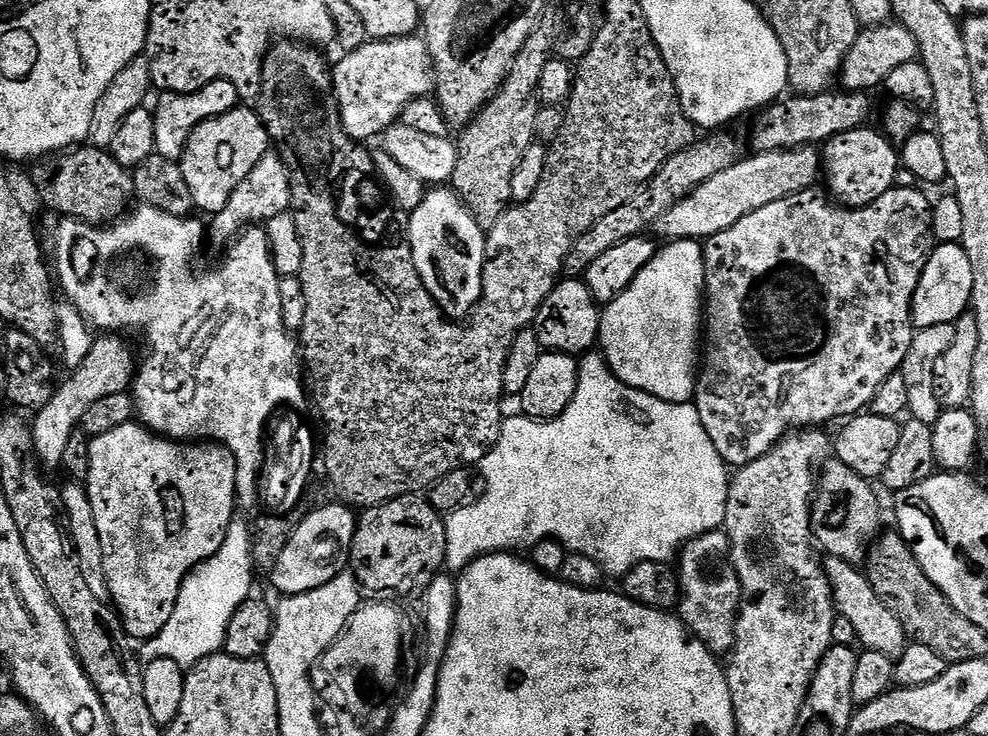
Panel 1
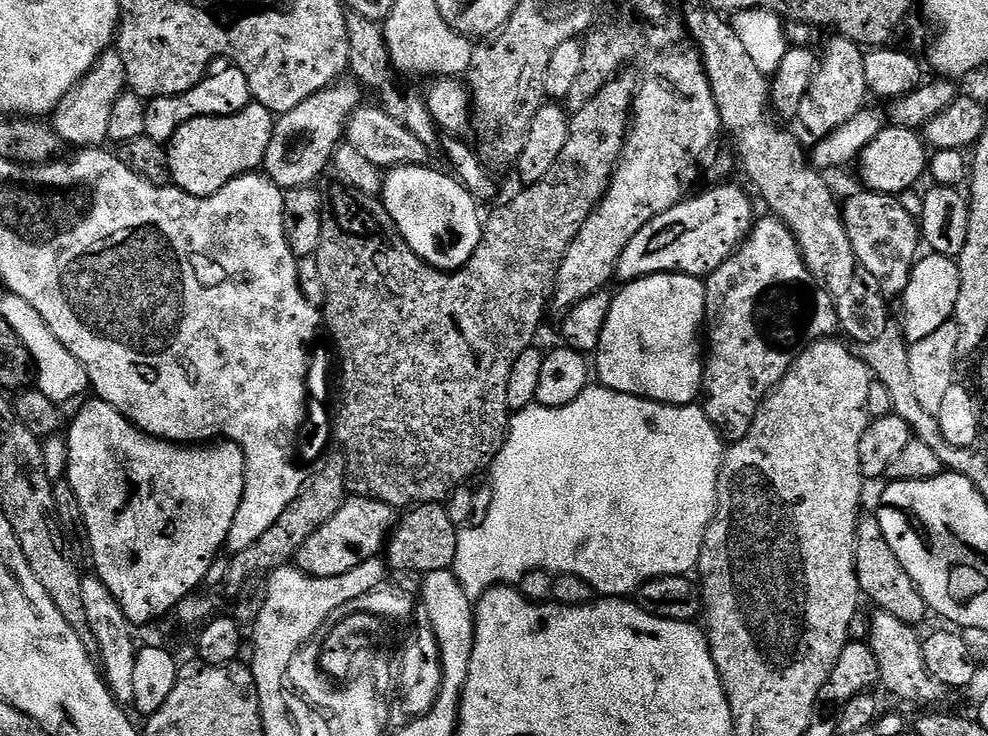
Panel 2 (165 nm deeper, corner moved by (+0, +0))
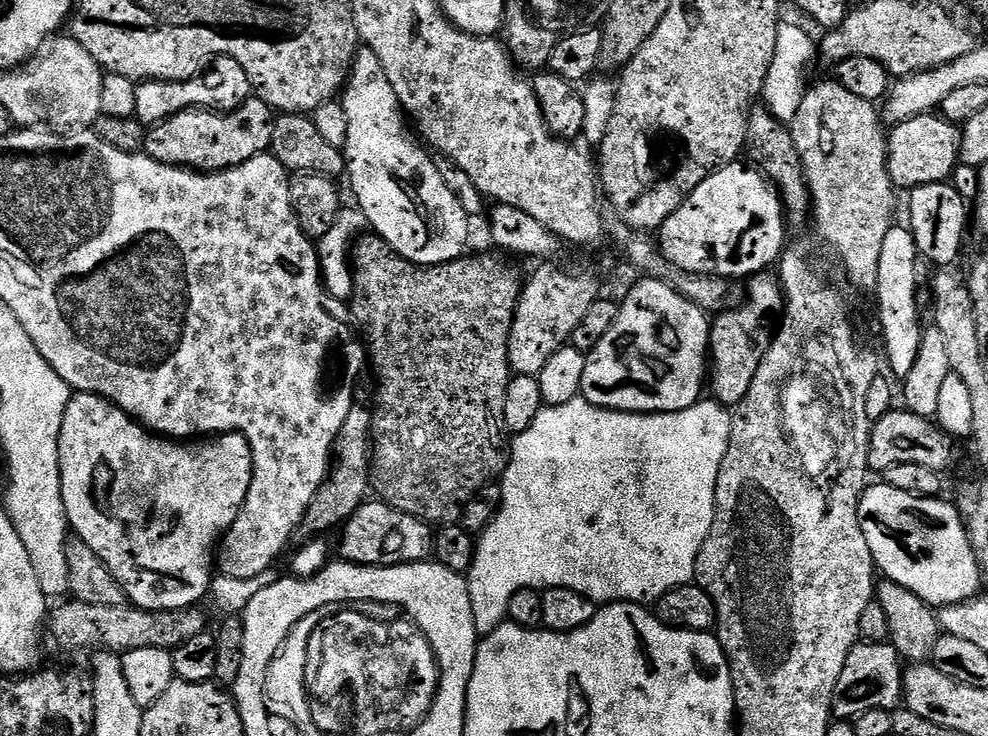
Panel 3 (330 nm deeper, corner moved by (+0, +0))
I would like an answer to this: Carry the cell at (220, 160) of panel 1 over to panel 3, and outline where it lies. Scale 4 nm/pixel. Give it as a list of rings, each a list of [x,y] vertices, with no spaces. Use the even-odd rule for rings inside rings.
[[[250,98],[241,108],[232,112],[214,112],[191,108],[188,112],[174,114],[166,122],[147,129],[143,151],[163,164],[173,164],[175,168],[190,168],[201,174],[224,172],[227,168],[236,168],[255,156],[263,156],[271,149],[274,134],[274,109],[266,102]]]

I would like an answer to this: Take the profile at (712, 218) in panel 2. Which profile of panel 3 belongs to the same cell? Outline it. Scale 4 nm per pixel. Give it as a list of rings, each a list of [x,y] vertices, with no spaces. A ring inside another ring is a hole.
[[[733,162],[711,172],[699,186],[688,195],[688,200],[659,228],[658,247],[660,253],[679,272],[690,272],[693,276],[744,276],[751,278],[757,272],[769,271],[779,261],[785,247],[784,228],[786,229],[786,213],[780,194],[772,181],[768,180],[759,168],[747,163]]]

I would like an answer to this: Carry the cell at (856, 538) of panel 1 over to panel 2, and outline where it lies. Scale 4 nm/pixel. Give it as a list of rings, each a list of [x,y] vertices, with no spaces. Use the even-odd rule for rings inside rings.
[[[872,514],[865,515],[856,529],[856,573],[861,593],[867,599],[869,596],[877,604],[877,609],[894,614],[896,618],[902,618],[902,622],[913,626],[920,626],[930,616],[928,603],[917,590],[910,574],[906,574],[894,550],[890,550],[890,542],[886,542],[882,526]]]

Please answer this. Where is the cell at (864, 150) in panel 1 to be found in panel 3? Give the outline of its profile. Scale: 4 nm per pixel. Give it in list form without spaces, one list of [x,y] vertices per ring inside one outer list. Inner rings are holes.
[[[939,114],[910,118],[891,129],[888,141],[888,173],[900,190],[943,184],[955,172],[960,159],[961,129]]]

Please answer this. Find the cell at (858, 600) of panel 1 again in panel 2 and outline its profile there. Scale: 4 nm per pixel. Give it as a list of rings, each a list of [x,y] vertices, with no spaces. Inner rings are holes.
[[[877,611],[872,618],[872,629],[867,638],[867,643],[872,645],[874,654],[878,658],[878,670],[880,671],[880,684],[883,691],[889,697],[897,696],[908,704],[928,704],[924,706],[936,706],[944,695],[949,695],[950,689],[942,682],[933,680],[932,675],[926,670],[926,662],[922,658],[922,646],[924,645],[921,633],[913,625],[902,622],[902,618],[896,618],[889,612]]]

